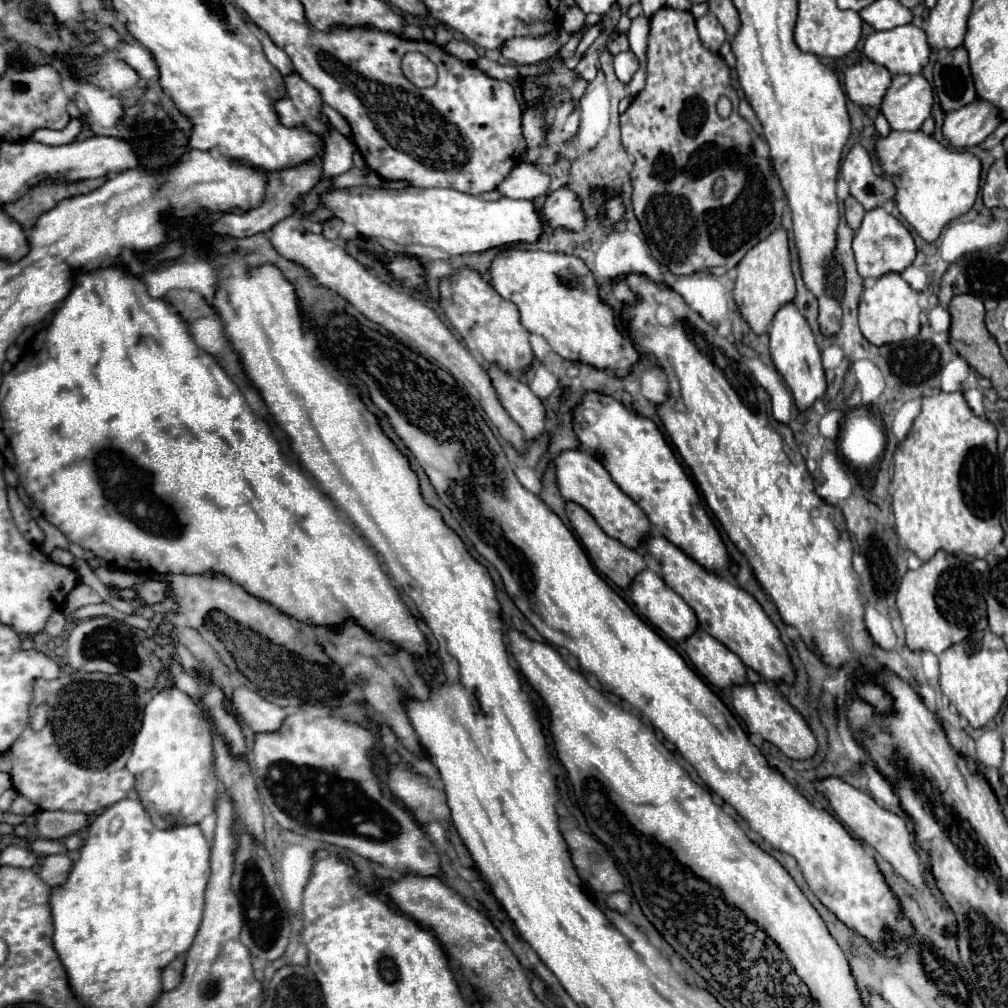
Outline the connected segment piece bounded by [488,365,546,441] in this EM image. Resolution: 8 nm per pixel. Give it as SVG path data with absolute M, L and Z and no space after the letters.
M490 365L488 373L494 381L498 397L510 417L522 427L524 437L528 441L538 439L546 431L546 409L542 401L530 391L530 387L520 381L516 375L500 371L498 367Z

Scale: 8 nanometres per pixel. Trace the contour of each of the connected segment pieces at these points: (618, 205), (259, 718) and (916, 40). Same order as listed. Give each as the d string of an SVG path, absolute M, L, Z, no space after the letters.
M612 197L612 199L608 201L608 205L606 205L606 209L602 211L602 215L606 215L606 217L612 219L612 221L618 221L618 219L624 215L624 205L622 205L620 197Z
M244 687L234 691L232 705L238 709L244 723L256 733L276 733L286 719L284 709L272 705L270 701L264 701L258 693L252 693Z
M902 25L888 31L874 31L866 43L864 53L868 59L884 65L892 75L916 75L928 63L930 45L926 33L914 25Z

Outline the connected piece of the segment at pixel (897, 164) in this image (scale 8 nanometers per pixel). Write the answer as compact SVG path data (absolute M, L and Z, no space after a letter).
M890 131L886 137L878 137L874 141L874 151L882 167L882 177L892 179L896 185L896 207L900 209L902 217L916 229L916 233L924 241L936 241L938 235L942 233L944 225L964 213L968 213L978 197L980 189L980 171L982 163L976 155L968 151L956 151L956 149L946 149L942 143L938 143L932 135L926 135L924 131Z

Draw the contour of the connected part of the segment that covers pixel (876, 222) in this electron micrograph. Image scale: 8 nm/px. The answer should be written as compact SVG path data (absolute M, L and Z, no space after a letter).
M876 207L864 215L864 221L854 235L852 249L854 249L858 273L864 279L876 279L890 271L902 273L916 257L916 245L910 231L894 215L886 213L882 207Z

